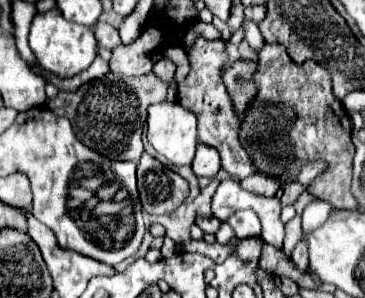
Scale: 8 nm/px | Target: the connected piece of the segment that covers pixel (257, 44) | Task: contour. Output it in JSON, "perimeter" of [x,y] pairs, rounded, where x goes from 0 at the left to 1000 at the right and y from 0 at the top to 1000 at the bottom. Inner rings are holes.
{"perimeter":[[[668,74],[663,81],[671,104],[671,131],[682,144],[690,164],[696,164],[704,181],[712,174],[726,148],[723,128],[710,101],[707,84],[696,74]]]}

